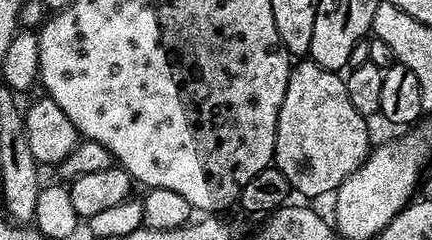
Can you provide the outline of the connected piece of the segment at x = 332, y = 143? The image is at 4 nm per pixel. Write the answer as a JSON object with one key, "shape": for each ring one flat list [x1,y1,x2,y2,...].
{"shape":[[302,59,300,62,292,65,289,73,289,81,287,82,287,94,283,94,283,106,277,115,277,137,275,138,275,150,273,151,273,164,285,175,290,189,292,189,296,195,297,192,301,196,325,196,328,192,329,195,336,193,341,183,359,167,371,151,371,143,369,144,369,128,365,124,368,124,366,117,361,116,359,110,355,110,355,106,351,106,351,98,347,94,347,86,345,85,344,79,335,78,335,74,331,70,319,66,311,59]]}

